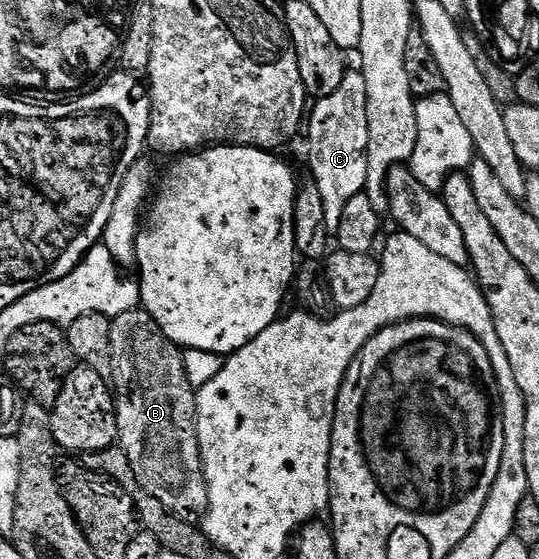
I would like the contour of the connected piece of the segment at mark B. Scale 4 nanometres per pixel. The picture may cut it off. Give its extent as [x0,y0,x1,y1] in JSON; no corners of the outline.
[111,308,209,523]

